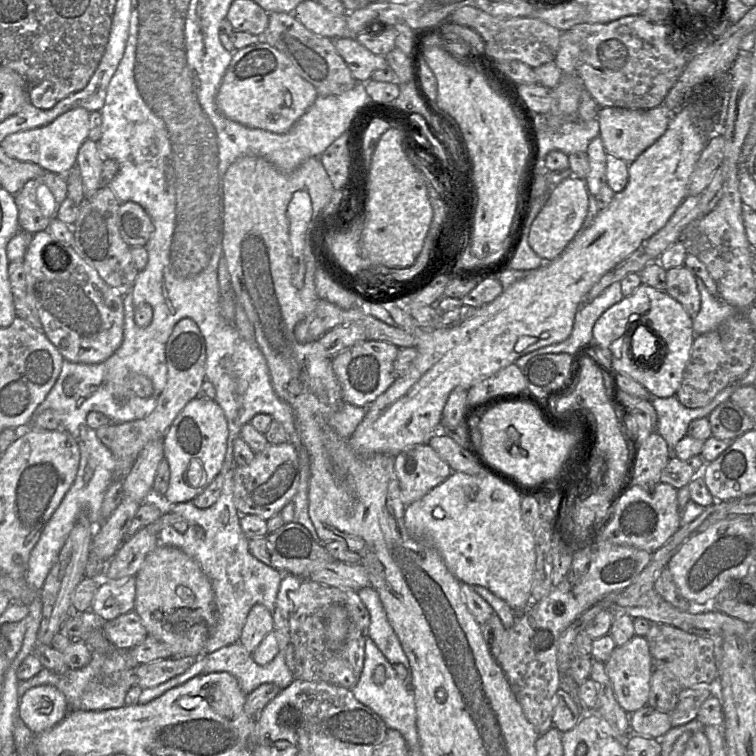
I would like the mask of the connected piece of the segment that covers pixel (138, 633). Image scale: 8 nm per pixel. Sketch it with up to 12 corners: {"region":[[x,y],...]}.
{"region":[[135,610],[105,621],[112,645],[130,650],[148,637]]}

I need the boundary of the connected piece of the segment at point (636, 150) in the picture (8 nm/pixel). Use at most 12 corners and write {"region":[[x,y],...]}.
{"region":[[601,107],[606,153],[631,164],[667,130],[674,113]]}

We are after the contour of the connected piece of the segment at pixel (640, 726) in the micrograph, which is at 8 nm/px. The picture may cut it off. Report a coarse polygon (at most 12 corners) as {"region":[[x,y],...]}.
{"region":[[646,705],[630,714],[633,734],[661,738],[669,713]]}

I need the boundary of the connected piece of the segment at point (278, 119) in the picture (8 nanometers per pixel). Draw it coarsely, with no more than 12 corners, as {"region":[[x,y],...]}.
{"region":[[261,39],[233,53],[216,104],[286,133],[317,97]]}

